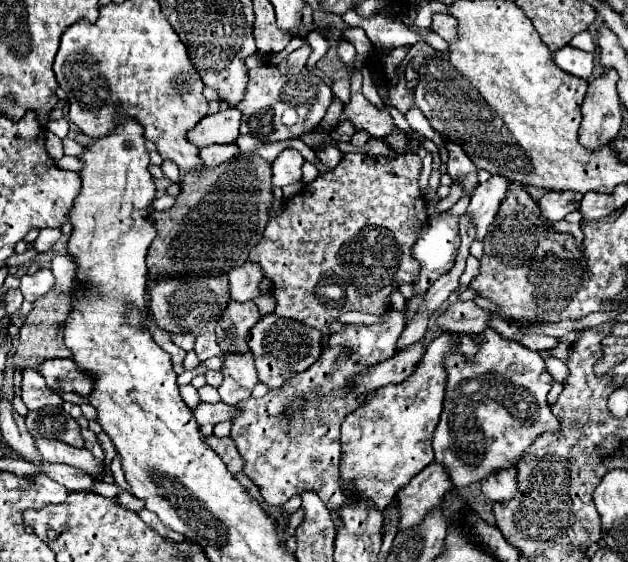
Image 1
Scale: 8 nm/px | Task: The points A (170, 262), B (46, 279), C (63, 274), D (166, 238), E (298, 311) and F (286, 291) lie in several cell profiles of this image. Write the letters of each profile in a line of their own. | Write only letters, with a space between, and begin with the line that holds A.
A D
B
C
E F

